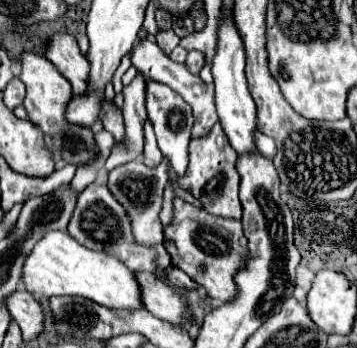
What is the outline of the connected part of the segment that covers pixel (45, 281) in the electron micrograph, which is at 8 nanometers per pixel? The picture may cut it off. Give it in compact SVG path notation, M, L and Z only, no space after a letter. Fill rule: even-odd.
M66 231L46 233L28 253L22 269L22 285L34 297L80 295L110 309L140 309L140 287L134 273L116 257L80 245Z

